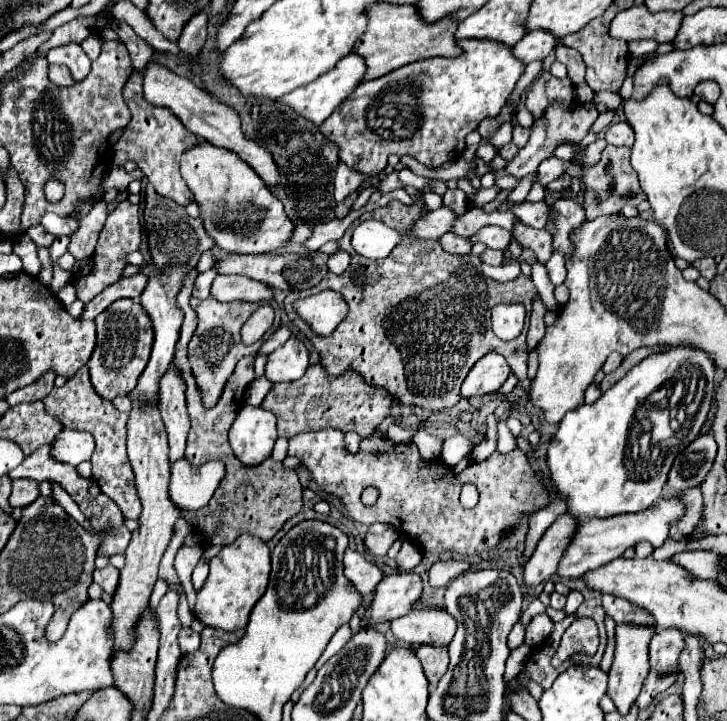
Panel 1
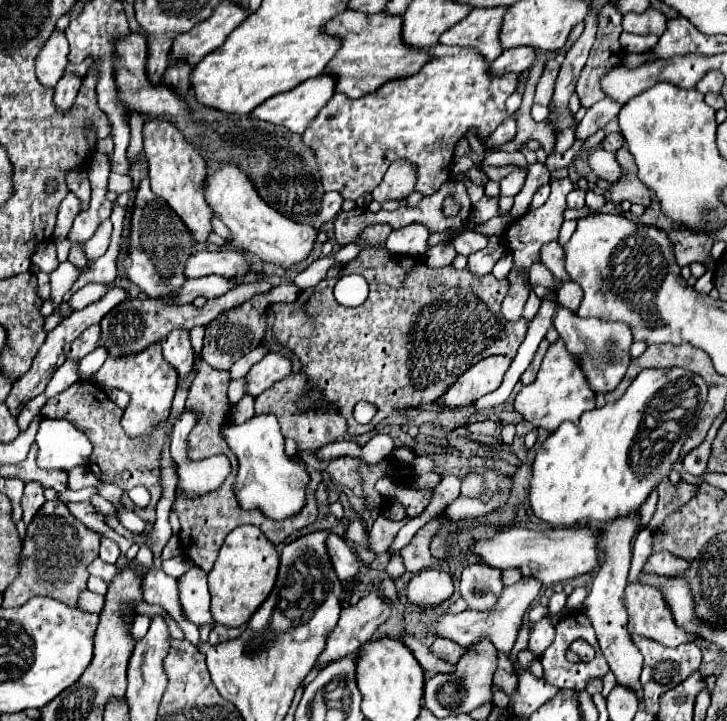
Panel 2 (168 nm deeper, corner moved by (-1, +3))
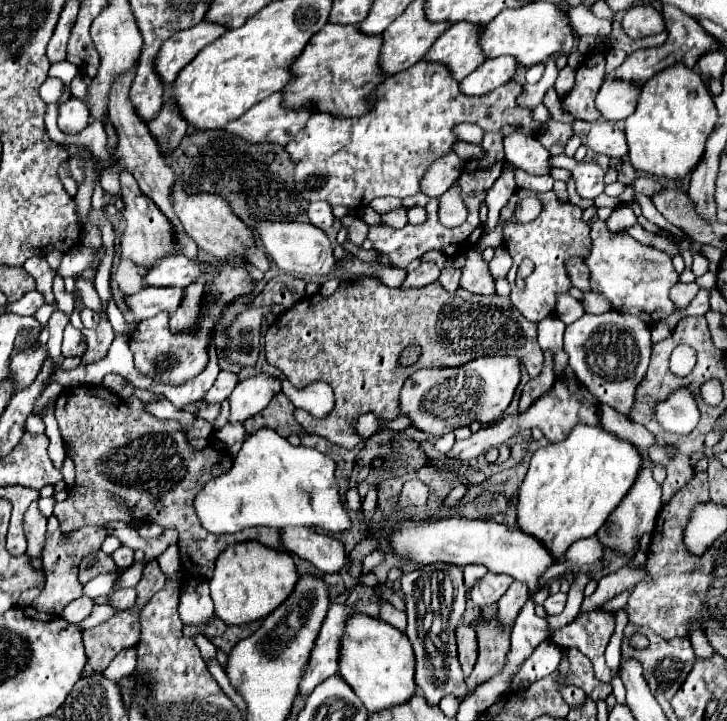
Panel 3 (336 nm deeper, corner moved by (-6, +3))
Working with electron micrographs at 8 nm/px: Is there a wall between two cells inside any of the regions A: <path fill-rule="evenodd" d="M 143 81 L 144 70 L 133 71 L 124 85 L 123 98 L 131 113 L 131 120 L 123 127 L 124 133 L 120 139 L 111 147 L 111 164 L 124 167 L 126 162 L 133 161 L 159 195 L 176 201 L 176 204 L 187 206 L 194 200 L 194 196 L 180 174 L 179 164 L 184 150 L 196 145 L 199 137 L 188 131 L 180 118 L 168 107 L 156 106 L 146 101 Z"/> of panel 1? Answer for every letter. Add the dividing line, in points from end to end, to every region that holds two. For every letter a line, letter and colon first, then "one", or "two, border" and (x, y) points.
A: one

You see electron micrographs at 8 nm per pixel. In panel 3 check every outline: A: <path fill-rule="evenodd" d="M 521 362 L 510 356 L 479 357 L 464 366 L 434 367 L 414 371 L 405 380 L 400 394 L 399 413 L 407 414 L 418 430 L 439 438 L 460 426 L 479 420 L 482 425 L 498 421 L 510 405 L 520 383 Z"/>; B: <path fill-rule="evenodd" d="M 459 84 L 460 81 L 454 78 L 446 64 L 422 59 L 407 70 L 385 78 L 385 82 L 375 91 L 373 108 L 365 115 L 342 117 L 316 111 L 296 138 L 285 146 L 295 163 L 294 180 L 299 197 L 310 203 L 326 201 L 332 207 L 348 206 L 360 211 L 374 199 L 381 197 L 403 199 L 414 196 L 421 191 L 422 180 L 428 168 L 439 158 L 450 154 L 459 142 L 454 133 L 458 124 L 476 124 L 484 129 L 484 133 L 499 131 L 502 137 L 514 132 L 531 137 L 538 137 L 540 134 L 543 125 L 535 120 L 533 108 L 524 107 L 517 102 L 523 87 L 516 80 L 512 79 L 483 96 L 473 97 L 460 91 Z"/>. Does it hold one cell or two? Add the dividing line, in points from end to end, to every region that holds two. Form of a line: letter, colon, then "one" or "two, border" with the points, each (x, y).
A: one
B: one

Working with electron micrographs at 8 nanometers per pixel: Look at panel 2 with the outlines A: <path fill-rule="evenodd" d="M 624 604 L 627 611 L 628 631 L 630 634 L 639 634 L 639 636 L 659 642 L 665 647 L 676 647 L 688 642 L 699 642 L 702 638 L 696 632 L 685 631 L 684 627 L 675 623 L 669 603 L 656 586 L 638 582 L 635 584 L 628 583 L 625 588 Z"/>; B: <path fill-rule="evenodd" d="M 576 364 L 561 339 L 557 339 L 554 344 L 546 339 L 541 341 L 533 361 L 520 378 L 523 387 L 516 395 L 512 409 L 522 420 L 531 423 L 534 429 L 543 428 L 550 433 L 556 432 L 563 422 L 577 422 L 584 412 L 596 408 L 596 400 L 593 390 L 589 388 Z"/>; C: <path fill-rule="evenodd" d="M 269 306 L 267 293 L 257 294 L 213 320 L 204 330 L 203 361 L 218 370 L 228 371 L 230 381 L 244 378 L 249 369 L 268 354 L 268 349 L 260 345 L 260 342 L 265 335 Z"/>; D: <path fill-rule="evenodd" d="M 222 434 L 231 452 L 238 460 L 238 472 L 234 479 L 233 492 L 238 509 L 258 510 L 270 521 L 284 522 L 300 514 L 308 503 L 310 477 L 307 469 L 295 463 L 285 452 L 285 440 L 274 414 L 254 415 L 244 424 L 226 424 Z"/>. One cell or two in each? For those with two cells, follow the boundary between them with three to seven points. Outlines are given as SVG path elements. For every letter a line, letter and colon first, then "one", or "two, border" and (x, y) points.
A: one
B: two, border (550, 344), (542, 358), (536, 378), (529, 384), (523, 385)
C: two, border (259, 345), (237, 359), (228, 371)
D: one

